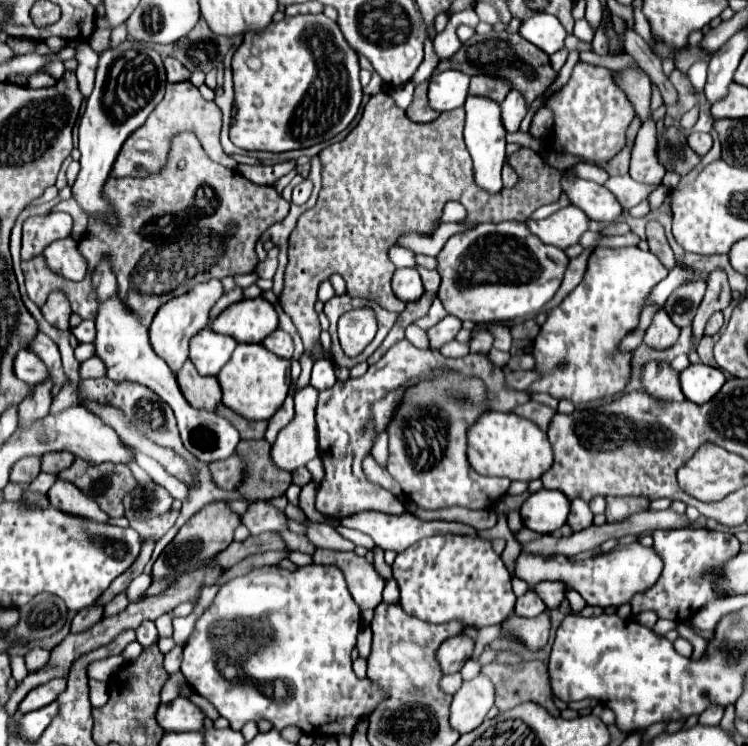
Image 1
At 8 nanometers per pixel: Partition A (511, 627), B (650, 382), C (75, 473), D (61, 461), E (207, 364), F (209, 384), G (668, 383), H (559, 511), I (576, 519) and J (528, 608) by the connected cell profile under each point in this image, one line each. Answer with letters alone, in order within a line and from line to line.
A
B G
C
D
E
F
H
I
J

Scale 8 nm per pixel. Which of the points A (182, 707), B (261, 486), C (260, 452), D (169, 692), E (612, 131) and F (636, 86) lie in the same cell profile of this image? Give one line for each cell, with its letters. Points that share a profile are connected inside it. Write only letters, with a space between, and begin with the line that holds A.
A
B C
D
E
F

